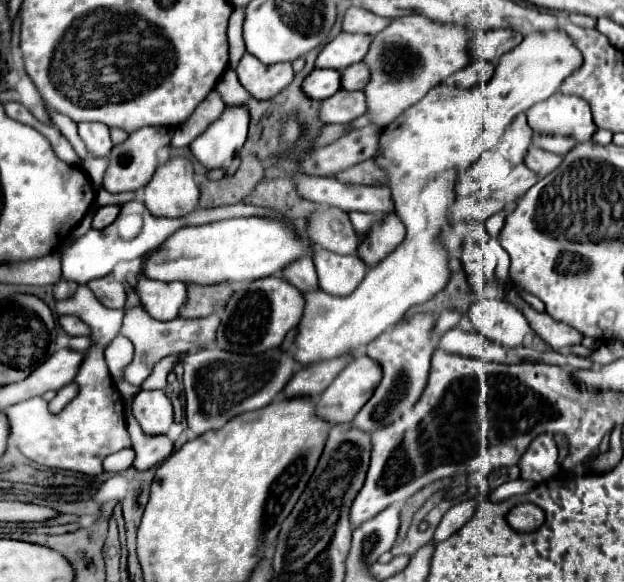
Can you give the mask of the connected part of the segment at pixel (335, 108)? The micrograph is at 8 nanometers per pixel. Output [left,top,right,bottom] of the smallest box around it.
[320,91,366,123]

